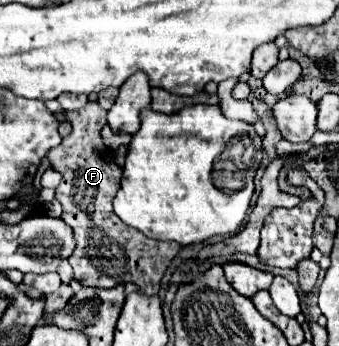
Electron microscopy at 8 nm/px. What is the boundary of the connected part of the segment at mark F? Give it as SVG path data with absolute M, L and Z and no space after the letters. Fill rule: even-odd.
M87 102L81 110L57 112L55 118L59 122L69 120L71 124L71 134L65 136L63 142L47 154L47 158L51 168L59 170L63 176L59 188L55 190L55 198L63 206L61 218L75 232L77 246L69 256L75 278L83 286L99 288L113 288L123 282L133 282L145 294L157 294L159 282L181 246L175 242L151 240L141 232L125 226L119 216L115 216L111 202L119 190L121 168L113 162L109 148L101 140L101 130L107 124L107 110L103 110L99 102ZM95 228L103 234L89 234Z

